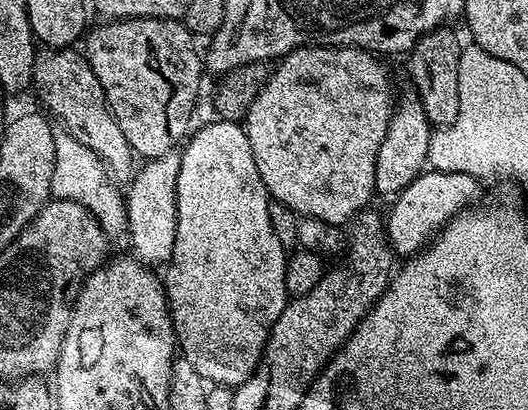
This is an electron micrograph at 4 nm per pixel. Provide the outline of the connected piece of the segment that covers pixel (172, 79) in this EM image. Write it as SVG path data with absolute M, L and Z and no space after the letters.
M130 17L127 21L110 19L98 24L102 25L95 29L93 26L85 38L84 56L96 79L100 79L100 87L104 87L106 101L120 131L124 131L124 139L128 139L135 154L142 159L177 150L191 132L190 120L194 117L194 104L198 101L198 84L204 74L200 53L194 50L194 34L186 30L181 20L169 21L163 17Z

